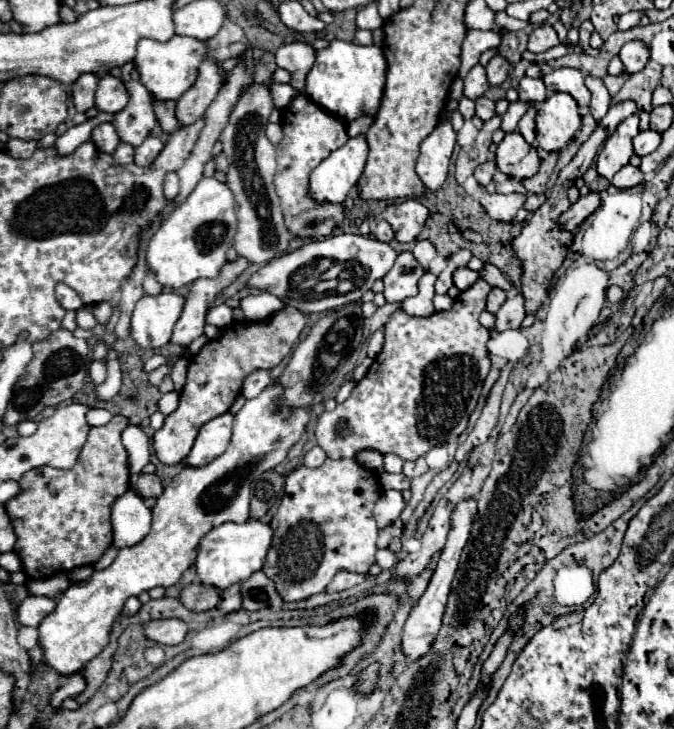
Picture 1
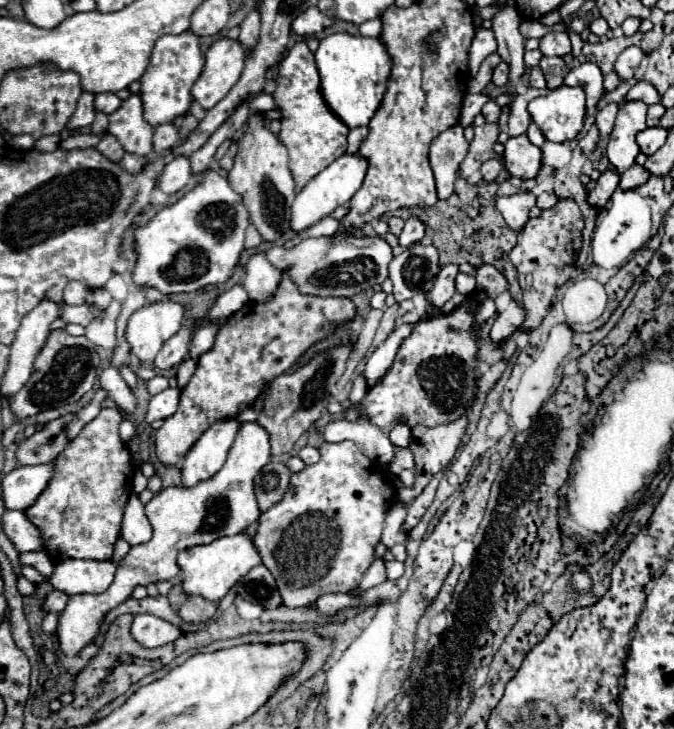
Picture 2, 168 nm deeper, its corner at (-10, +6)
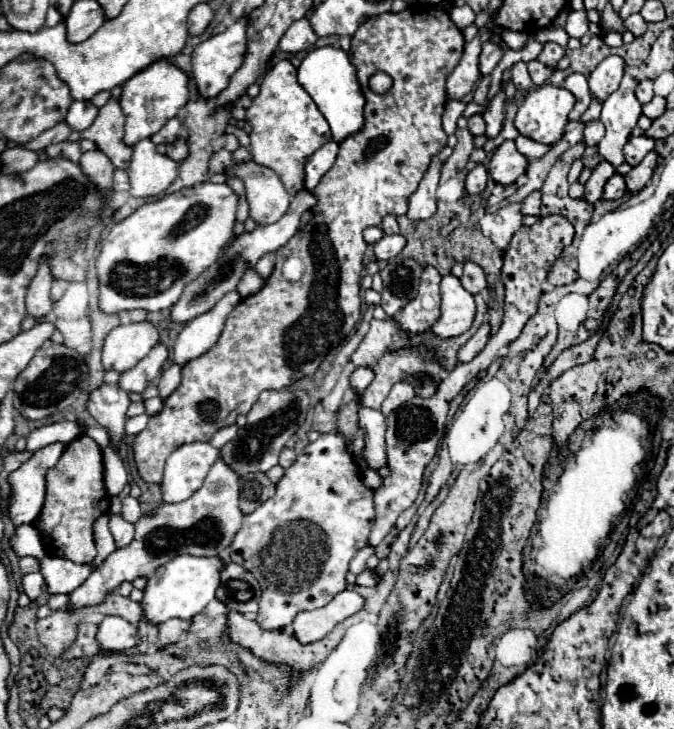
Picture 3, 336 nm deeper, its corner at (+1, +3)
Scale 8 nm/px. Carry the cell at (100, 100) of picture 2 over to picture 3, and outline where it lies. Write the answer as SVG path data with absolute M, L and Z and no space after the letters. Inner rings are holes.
M72 102L68 112L66 112L64 122L72 128L72 132L84 132L94 122L96 116L98 116L98 108L94 104L90 104L90 102Z

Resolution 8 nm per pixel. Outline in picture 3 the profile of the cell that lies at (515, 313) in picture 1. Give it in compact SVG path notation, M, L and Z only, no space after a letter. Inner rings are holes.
M482 324L482 326L478 328L478 332L460 348L460 352L458 352L458 362L470 362L470 360L486 346L488 338L490 338L490 324Z

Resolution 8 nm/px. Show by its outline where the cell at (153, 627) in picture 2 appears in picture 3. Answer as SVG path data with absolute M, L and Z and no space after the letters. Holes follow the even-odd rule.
M106 616L98 626L96 642L100 644L100 648L110 652L126 650L138 644L138 630L124 618Z

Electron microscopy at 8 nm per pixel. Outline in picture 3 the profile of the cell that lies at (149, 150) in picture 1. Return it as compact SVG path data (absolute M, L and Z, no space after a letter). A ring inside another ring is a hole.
M176 116L176 118L172 118L160 132L156 132L150 140L152 140L154 144L170 144L170 142L178 140L180 134L182 134L182 120Z

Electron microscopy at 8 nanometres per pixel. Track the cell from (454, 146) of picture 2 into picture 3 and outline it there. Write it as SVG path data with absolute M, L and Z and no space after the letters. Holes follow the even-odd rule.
M444 148L428 166L426 176L422 178L420 186L408 200L408 212L406 216L410 220L426 220L436 212L436 188L438 188L438 178L440 178L440 168L446 162L446 158L452 154L452 148Z

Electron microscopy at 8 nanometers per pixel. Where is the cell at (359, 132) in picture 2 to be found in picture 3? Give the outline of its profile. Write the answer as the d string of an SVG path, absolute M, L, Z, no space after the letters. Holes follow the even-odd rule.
M330 140L328 144L322 144L312 156L308 156L308 164L304 164L304 188L306 190L314 190L316 188L320 178L334 164L336 154L338 154L338 144Z

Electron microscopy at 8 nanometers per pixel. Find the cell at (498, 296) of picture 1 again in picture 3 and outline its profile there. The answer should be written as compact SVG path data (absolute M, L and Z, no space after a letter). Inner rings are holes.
M464 262L464 274L462 274L460 282L470 294L480 294L488 286L482 268L474 262Z

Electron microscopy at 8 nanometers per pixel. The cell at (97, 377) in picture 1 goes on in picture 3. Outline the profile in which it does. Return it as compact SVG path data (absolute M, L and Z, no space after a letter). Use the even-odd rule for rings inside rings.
M102 384L96 392L90 394L88 400L88 412L94 416L94 420L104 426L110 434L110 446L116 450L122 448L124 442L124 422L126 422L126 410L130 406L130 398L126 392L122 392L116 384Z

